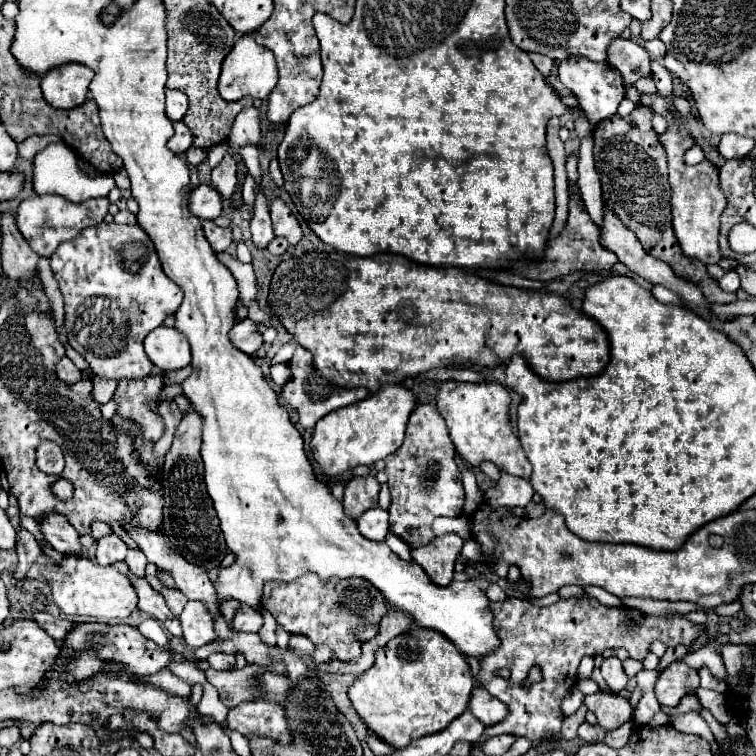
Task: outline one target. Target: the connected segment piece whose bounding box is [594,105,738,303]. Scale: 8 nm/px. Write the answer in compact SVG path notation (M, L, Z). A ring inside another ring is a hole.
M638 105L628 117L608 117L606 121L600 121L594 127L594 161L596 161L596 169L600 175L600 183L602 183L602 195L606 201L606 207L630 229L634 231L634 235L638 237L638 241L642 243L642 247L646 249L646 253L650 253L656 259L666 261L672 271L688 281L694 281L706 295L708 301L712 303L734 303L738 297L736 293L726 293L720 289L720 285L716 283L716 279L712 279L706 271L706 265L698 259L688 259L684 257L684 253L680 251L680 245L676 241L674 229L672 229L672 213L670 213L670 185L668 185L668 161L666 161L666 151L662 145L658 145L658 135L652 127L652 117L654 117L654 109L650 105ZM646 181L654 181L654 185L658 185L656 191L648 191L648 193L638 193L642 191Z

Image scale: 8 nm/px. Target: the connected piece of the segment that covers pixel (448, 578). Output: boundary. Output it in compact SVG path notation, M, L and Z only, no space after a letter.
M458 533L442 535L432 539L432 543L410 547L412 559L422 565L422 569L430 575L430 579L436 585L448 585L452 583L454 575L454 563L460 555L460 549L464 545L464 539Z

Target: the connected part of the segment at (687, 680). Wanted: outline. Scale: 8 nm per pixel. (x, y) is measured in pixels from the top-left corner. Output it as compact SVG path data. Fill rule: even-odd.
M674 661L664 669L656 683L656 699L660 705L676 707L678 701L686 695L698 689L698 671L688 667L684 661Z

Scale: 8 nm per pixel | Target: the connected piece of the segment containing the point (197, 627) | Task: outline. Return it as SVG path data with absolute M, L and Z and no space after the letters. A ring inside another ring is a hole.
M188 601L180 613L180 623L184 629L184 641L190 647L202 647L216 639L212 629L212 617L206 613L206 607L200 601Z

